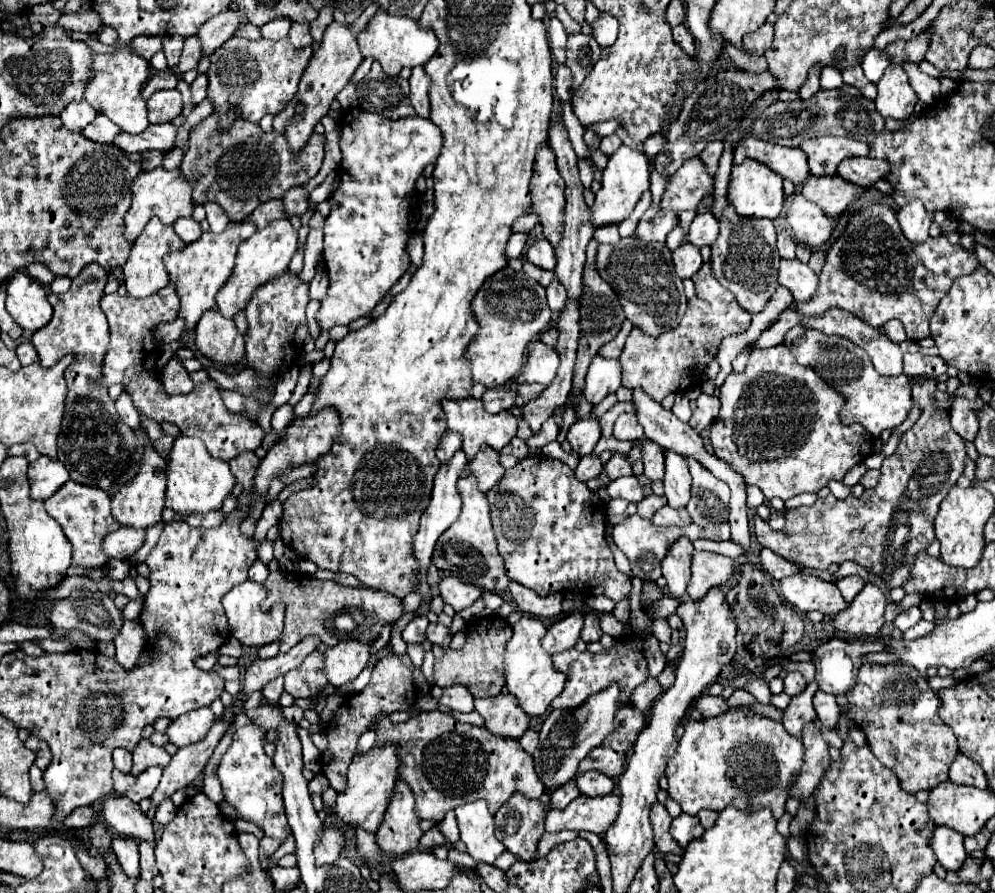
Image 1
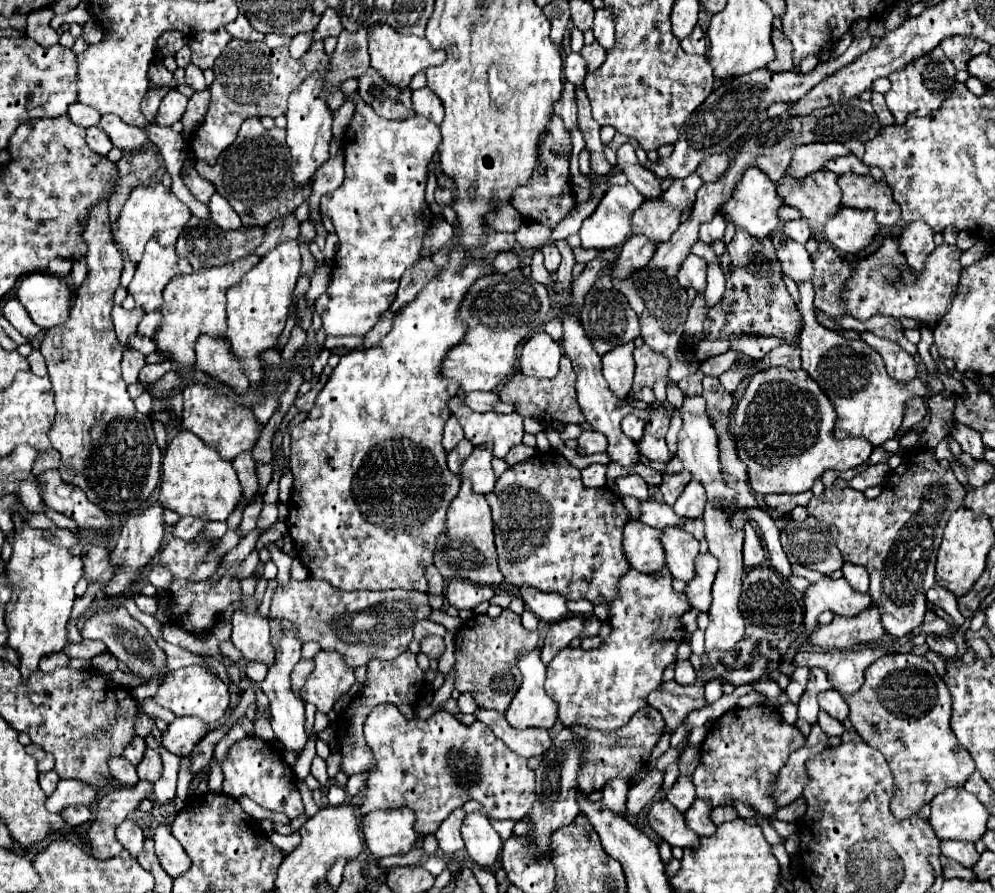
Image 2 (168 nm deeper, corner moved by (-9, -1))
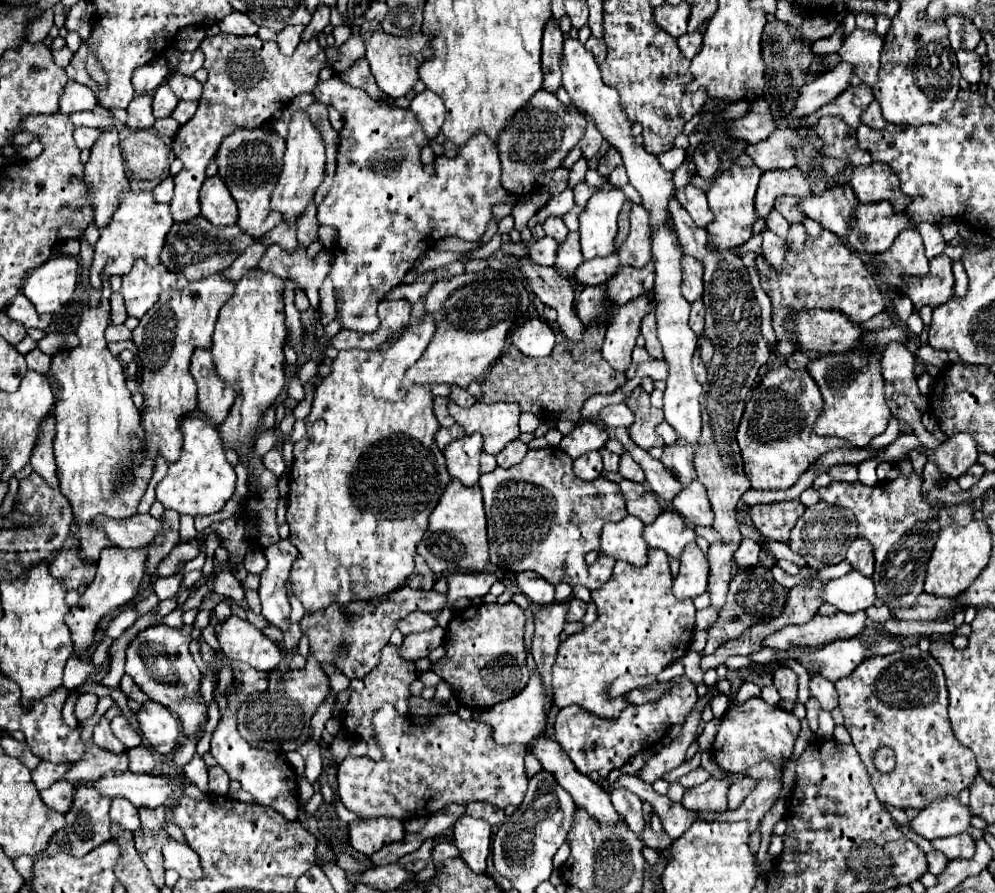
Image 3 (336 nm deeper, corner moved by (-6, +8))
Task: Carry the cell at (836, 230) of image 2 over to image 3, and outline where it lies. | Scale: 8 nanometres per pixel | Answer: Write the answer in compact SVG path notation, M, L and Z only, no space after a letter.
M874 203L858 205L856 223L846 239L846 245L860 253L882 253L890 249L892 241L904 229L916 229L906 211L894 211L892 203Z

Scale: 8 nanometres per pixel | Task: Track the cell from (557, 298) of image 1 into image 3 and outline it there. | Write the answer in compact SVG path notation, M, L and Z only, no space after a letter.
M548 217L548 219L542 223L542 227L544 227L546 235L552 235L558 243L562 243L562 241L566 239L566 235L568 235L568 229L566 229L566 225L562 223L560 217Z

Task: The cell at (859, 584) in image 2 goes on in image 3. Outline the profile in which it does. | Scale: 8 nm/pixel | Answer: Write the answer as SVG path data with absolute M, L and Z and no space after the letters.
M854 539L848 553L846 553L846 561L850 561L850 565L858 571L862 571L862 575L872 575L874 573L874 551L872 545L866 539Z

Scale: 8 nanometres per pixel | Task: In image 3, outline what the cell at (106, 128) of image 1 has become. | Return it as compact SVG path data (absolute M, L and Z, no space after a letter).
M76 127L74 129L74 139L80 149L90 149L98 137L100 137L100 129L92 129L92 127Z

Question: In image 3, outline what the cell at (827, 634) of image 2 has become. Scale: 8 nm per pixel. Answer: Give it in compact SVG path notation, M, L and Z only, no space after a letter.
M840 613L830 617L816 615L806 625L788 625L764 639L764 647L788 651L790 647L822 647L838 639L850 639L864 629L866 613Z

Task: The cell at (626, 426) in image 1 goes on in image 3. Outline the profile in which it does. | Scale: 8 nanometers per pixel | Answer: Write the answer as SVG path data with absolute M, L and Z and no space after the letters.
M624 403L604 407L598 413L598 417L600 417L600 421L606 427L612 427L612 429L616 429L616 427L630 427L634 423L634 415L632 415L632 411Z

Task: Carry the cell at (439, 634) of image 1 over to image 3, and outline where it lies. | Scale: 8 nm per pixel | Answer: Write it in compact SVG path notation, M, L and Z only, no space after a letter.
M434 627L432 631L424 633L412 633L406 635L400 645L400 657L404 661L416 661L422 657L428 657L428 653L444 643L444 629Z

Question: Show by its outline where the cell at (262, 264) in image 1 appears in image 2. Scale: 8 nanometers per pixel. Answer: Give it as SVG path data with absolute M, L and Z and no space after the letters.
M285 240L285 242L277 244L273 250L269 250L249 272L245 272L245 276L241 278L239 284L235 284L227 290L227 332L225 332L225 336L231 342L233 352L245 362L243 368L247 368L247 376L249 376L251 384L257 384L263 376L263 362L259 360L259 352L265 348L275 348L275 342L285 328L287 310L289 310L291 298L293 298L293 290L295 290L299 272L301 272L299 244L297 244L297 240Z

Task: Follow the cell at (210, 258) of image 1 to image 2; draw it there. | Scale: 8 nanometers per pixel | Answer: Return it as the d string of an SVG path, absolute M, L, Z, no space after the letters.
M247 256L237 262L201 268L201 270L195 270L193 274L181 274L181 276L173 278L163 290L163 298L165 298L165 304L161 306L163 322L153 336L153 340L157 342L157 352L173 352L171 358L179 364L179 368L193 366L197 338L201 334L223 336L223 332L227 328L225 292L231 288L231 284L237 284L241 280L243 272L247 272L247 268L255 266L257 260L259 260L257 256Z

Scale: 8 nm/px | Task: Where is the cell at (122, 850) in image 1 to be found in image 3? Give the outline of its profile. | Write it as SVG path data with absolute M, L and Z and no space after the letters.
M112 799L110 807L110 817L130 831L140 829L140 819L138 819L138 809L128 801L128 799Z

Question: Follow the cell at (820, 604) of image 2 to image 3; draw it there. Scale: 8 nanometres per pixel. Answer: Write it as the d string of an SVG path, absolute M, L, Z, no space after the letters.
M850 571L840 579L828 581L822 597L844 613L864 611L878 601L872 577L864 577L860 571Z

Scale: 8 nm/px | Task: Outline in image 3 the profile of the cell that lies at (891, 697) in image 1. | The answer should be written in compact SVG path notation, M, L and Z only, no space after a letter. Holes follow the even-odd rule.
M912 645L892 655L866 659L852 675L836 681L836 691L846 719L844 727L882 803L898 809L922 809L940 797L958 797L962 789L972 785L978 775L976 757L952 733L944 673L930 653ZM882 745L892 747L896 753L896 767L888 775L878 773L872 763L874 751Z

